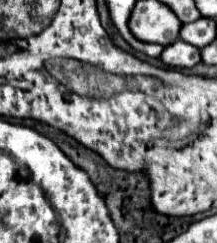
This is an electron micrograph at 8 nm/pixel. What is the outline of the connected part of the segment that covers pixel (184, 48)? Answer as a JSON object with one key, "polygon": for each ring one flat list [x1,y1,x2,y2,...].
{"polygon":[[177,40,171,46,165,46,161,60,173,68,191,68,201,60,201,50,189,42]]}

